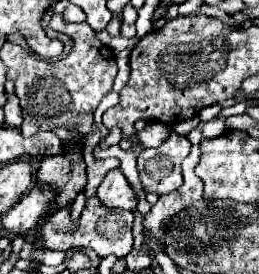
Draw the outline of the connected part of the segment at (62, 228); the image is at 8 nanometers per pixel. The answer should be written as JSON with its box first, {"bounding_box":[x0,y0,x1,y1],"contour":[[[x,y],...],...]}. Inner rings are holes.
{"bounding_box":[26,198,134,258],"contour":[[[90,198],[80,214],[80,222],[78,226],[74,226],[72,222],[72,214],[70,208],[58,208],[54,214],[50,214],[42,224],[34,226],[32,230],[26,232],[28,242],[30,244],[40,244],[40,236],[42,236],[42,246],[48,250],[68,250],[72,246],[82,246],[82,248],[92,248],[100,258],[114,254],[114,256],[126,256],[132,250],[134,244],[134,236],[132,236],[132,220],[134,214],[128,210],[120,210],[120,208],[106,208],[100,198]]]}

